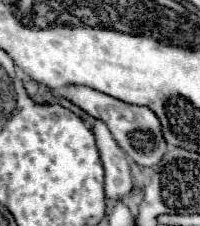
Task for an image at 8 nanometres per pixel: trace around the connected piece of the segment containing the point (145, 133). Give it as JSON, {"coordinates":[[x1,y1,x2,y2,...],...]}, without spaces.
{"coordinates":[[69,86,67,88,67,98,71,102,75,102,79,108,83,108,87,114,91,114,93,118,99,118,107,124,107,128,111,130,113,138,117,140,119,148,139,166,155,166,161,162,163,154,167,152,167,144,163,140,161,134,161,124,157,120,157,116,145,108,145,106,133,106,133,104,125,104,117,98,111,98,103,92,85,88,85,86]]}

